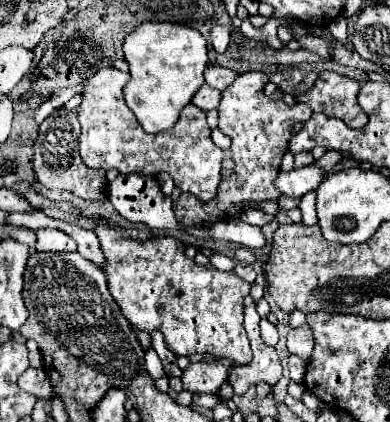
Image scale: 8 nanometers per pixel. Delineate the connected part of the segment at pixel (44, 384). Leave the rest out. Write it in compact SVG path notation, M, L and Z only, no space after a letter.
M28 368L20 380L18 386L30 394L34 394L36 398L50 398L52 396L52 384L48 380L48 374L42 368Z

